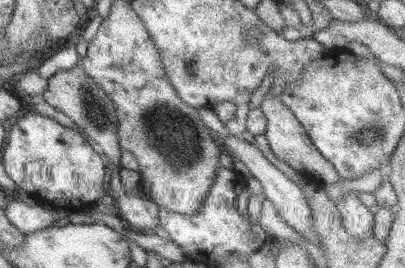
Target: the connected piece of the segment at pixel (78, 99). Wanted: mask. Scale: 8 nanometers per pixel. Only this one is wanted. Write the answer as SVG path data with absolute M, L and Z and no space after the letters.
M79 65L57 71L47 79L47 82L47 89L43 91L41 100L46 100L57 111L61 110L63 114L69 116L101 146L108 161L118 163L123 151L118 144L117 115L115 115L115 107L109 95L97 86L97 83L93 82Z

